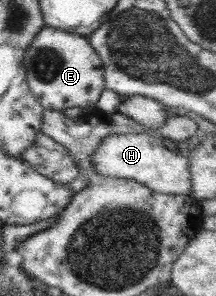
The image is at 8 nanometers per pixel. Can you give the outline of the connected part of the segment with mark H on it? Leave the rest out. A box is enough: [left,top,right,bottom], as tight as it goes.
[89,135,192,197]

